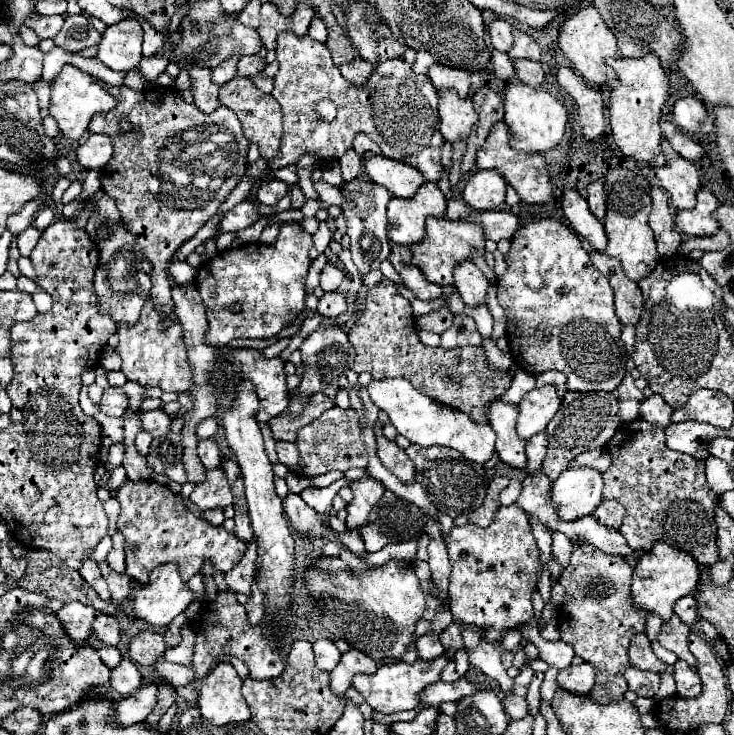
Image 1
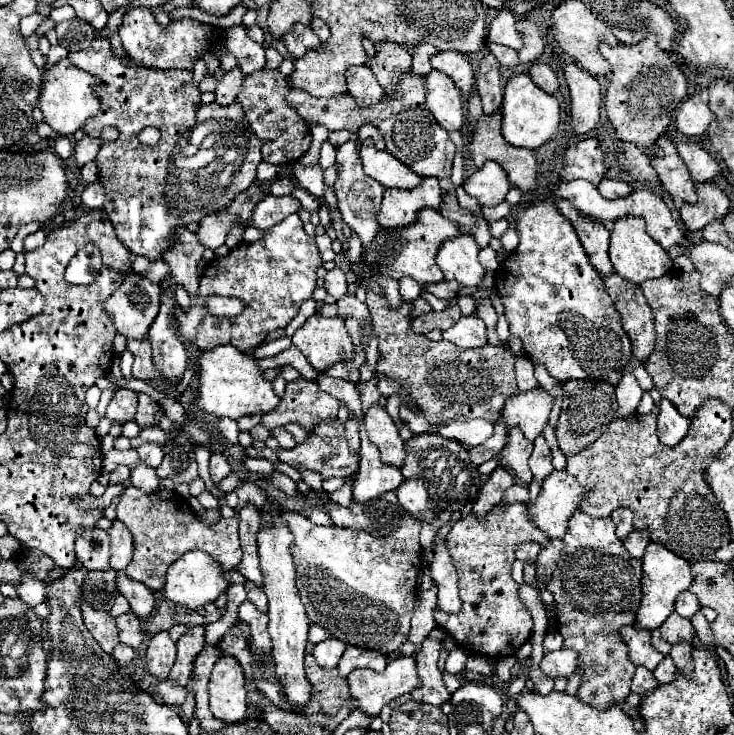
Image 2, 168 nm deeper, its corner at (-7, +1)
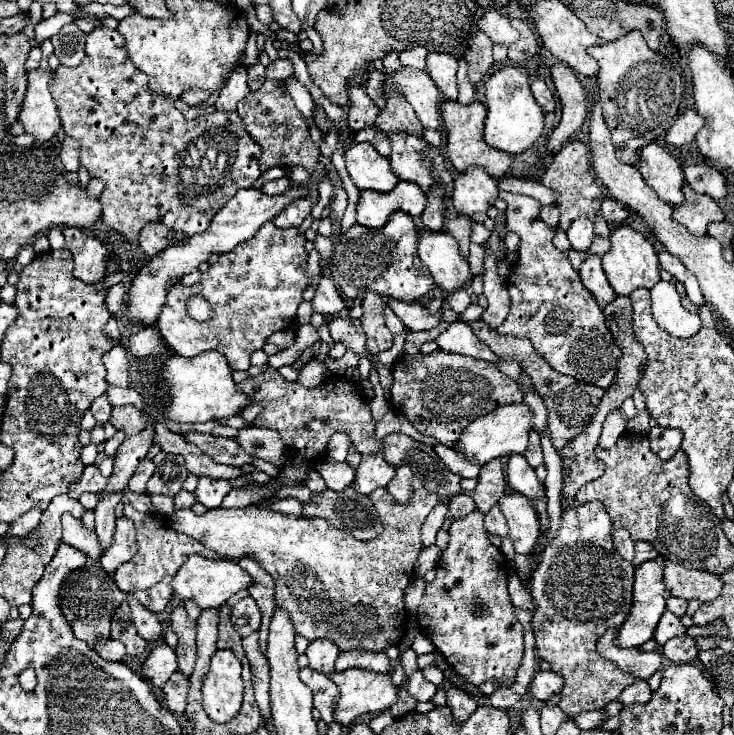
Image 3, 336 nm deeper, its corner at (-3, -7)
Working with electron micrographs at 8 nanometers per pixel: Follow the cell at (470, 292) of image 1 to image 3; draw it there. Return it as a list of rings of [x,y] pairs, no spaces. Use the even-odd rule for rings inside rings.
[[[422,230],[418,238],[418,256],[434,276],[436,288],[450,294],[472,280],[466,258],[460,254],[458,242],[446,232]]]

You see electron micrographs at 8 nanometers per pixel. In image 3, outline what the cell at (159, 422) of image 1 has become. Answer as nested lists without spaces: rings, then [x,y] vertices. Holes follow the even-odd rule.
[[[108,386],[106,394],[108,394],[108,400],[110,400],[112,406],[124,406],[124,404],[130,404],[130,406],[140,408],[140,410],[146,406],[142,394],[136,392],[136,390],[132,390],[132,388],[116,388],[116,386]]]

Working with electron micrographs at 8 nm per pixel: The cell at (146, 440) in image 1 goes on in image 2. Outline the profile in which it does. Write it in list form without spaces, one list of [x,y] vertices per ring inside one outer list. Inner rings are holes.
[[[148,442],[148,444],[142,444],[140,448],[138,448],[138,454],[140,454],[140,460],[146,464],[146,466],[150,466],[150,468],[156,468],[160,462],[162,462],[162,448],[158,446],[158,444],[152,444],[152,442]]]

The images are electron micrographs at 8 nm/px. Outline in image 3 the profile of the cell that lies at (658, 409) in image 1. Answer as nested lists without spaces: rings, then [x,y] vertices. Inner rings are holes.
[[[654,426],[648,432],[650,438],[650,448],[652,452],[662,458],[668,460],[672,458],[678,450],[680,450],[680,442],[682,442],[682,432],[676,428],[664,428],[664,426]]]

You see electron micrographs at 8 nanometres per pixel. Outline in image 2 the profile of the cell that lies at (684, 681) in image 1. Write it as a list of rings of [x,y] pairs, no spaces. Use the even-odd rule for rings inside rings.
[[[688,642],[674,644],[670,650],[670,656],[680,672],[692,674],[692,644],[688,644]]]

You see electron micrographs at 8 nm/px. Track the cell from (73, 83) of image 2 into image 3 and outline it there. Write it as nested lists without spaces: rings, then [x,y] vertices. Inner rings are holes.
[[[32,70],[28,72],[28,90],[22,102],[20,120],[28,134],[34,134],[38,142],[52,140],[62,128],[62,120],[58,116],[58,106],[50,92],[52,70]]]

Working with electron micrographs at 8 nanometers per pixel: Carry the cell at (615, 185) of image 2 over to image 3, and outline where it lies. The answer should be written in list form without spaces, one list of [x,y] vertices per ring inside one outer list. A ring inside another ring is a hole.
[[[604,198],[604,202],[602,202],[602,214],[604,214],[604,218],[606,218],[608,224],[622,224],[630,216],[628,208],[622,206],[618,200],[612,200],[612,198]]]

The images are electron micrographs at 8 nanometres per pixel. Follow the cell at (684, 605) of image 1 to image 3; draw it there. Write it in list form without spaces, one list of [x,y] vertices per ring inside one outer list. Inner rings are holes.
[[[668,598],[666,600],[666,608],[672,612],[672,614],[676,614],[676,616],[684,616],[686,614],[686,602],[682,600],[682,598]]]

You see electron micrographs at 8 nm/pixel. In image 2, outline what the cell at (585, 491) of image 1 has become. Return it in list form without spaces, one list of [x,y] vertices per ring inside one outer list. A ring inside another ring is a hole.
[[[554,470],[552,474],[546,476],[538,498],[526,504],[526,514],[548,538],[562,538],[568,528],[568,516],[580,510],[578,504],[582,502],[582,498],[584,498],[584,488],[580,488],[578,480],[574,480],[574,476],[570,476],[566,470]]]

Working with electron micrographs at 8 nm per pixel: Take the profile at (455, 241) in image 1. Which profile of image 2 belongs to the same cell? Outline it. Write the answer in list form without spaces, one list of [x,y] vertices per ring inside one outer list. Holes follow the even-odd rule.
[[[422,208],[416,222],[408,224],[406,228],[380,228],[372,244],[362,250],[362,256],[358,260],[358,270],[360,274],[370,272],[370,274],[380,274],[380,276],[394,278],[394,280],[410,276],[422,286],[442,282],[444,276],[440,274],[440,268],[436,268],[436,260],[434,260],[436,248],[440,248],[440,244],[446,238],[454,238],[456,234],[460,234],[456,224],[440,216],[438,210]]]

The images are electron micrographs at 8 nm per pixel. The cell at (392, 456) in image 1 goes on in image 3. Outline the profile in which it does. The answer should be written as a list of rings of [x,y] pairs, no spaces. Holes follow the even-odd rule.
[[[268,368],[266,372],[240,382],[238,390],[248,394],[252,402],[264,406],[262,414],[254,420],[254,426],[278,430],[290,450],[295,448],[310,460],[316,460],[320,454],[324,454],[334,432],[346,432],[362,454],[384,454],[384,444],[374,432],[376,424],[370,404],[362,394],[358,394],[358,386],[354,388],[354,384],[348,380],[332,376],[322,382],[322,388],[306,388],[298,382],[286,382],[276,368]]]

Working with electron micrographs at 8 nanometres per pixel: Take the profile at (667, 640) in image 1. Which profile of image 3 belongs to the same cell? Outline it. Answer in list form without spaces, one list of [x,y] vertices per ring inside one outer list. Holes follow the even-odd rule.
[[[666,610],[654,632],[654,638],[660,646],[664,646],[670,638],[676,638],[676,636],[686,636],[686,626],[682,624],[682,620],[678,616],[674,616],[672,612]]]

